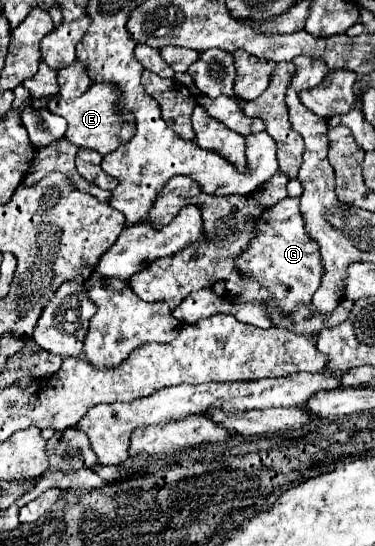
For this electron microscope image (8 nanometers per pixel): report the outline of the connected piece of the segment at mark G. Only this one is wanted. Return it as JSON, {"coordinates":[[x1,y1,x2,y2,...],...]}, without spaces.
{"coordinates":[[286,197,274,207,264,209,256,227,256,237,250,241,248,251,236,259,236,267,242,275,260,281,260,285,272,293,282,313,290,313,294,307,310,303,312,295,320,287,324,265,318,243,308,235,304,227,300,197]]}

